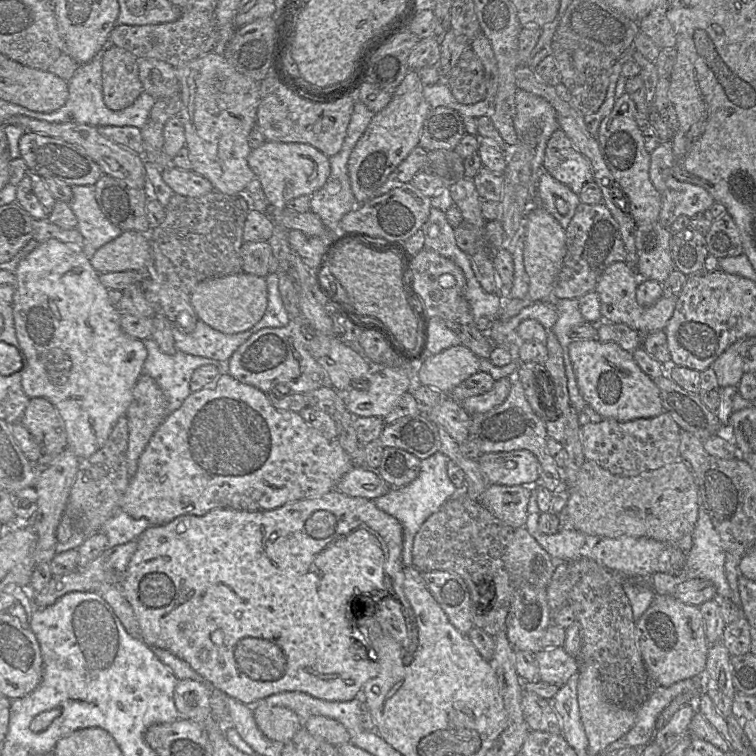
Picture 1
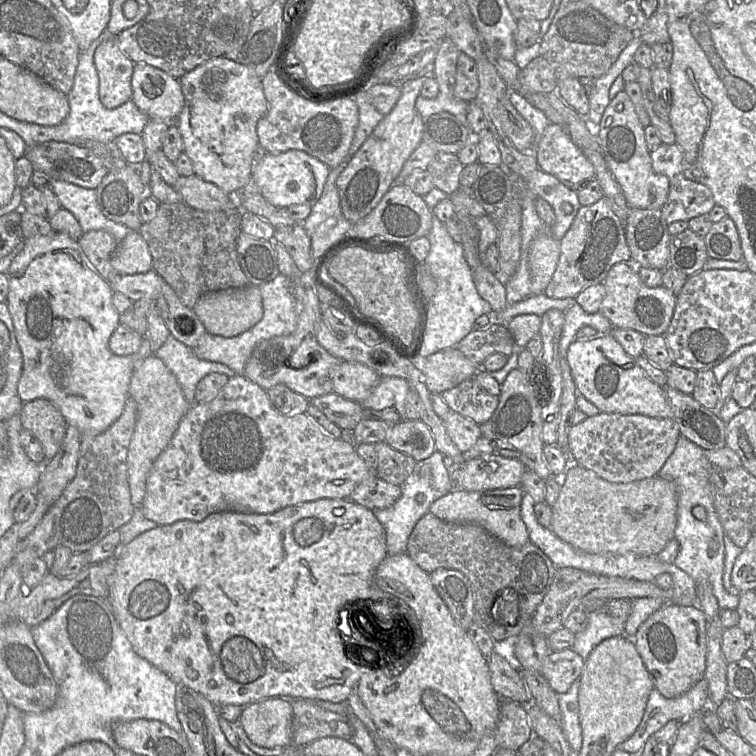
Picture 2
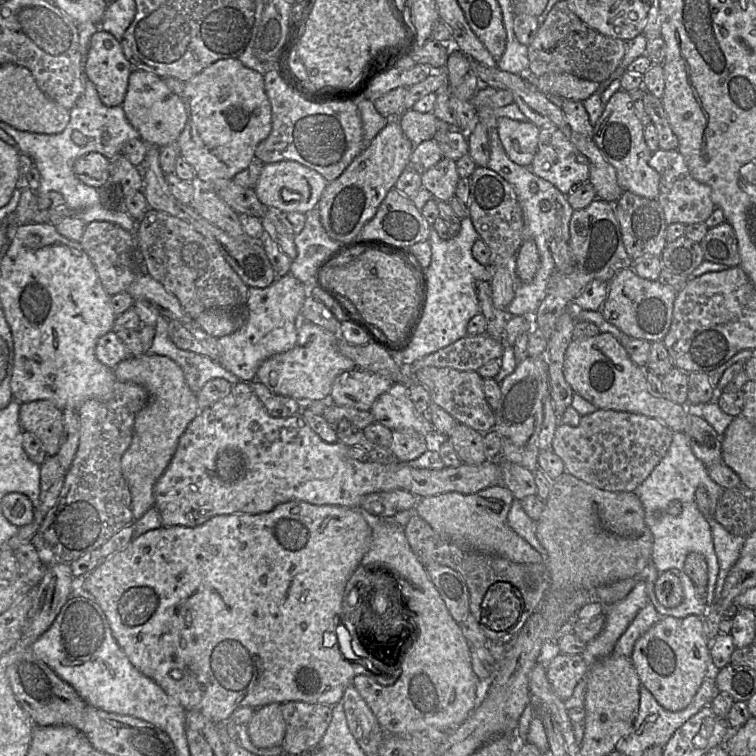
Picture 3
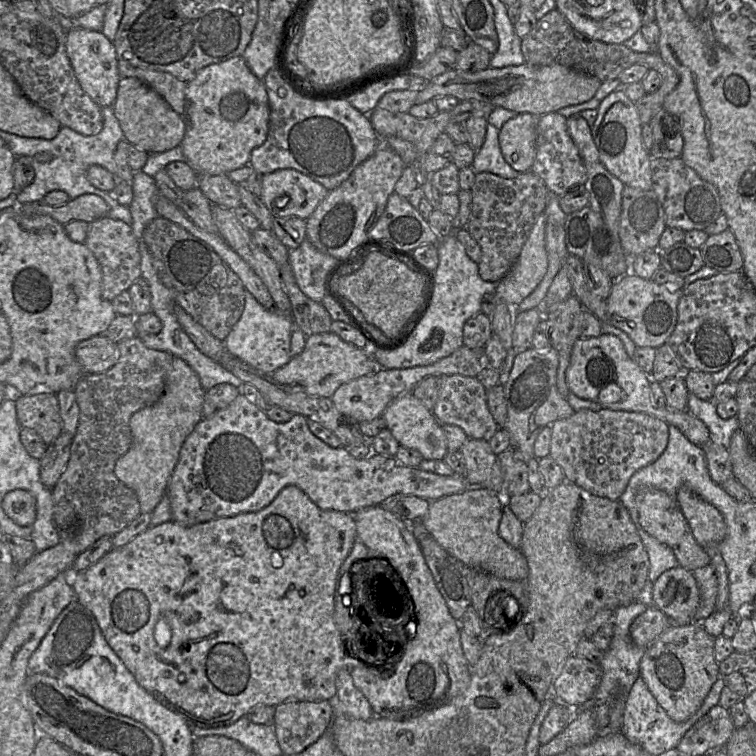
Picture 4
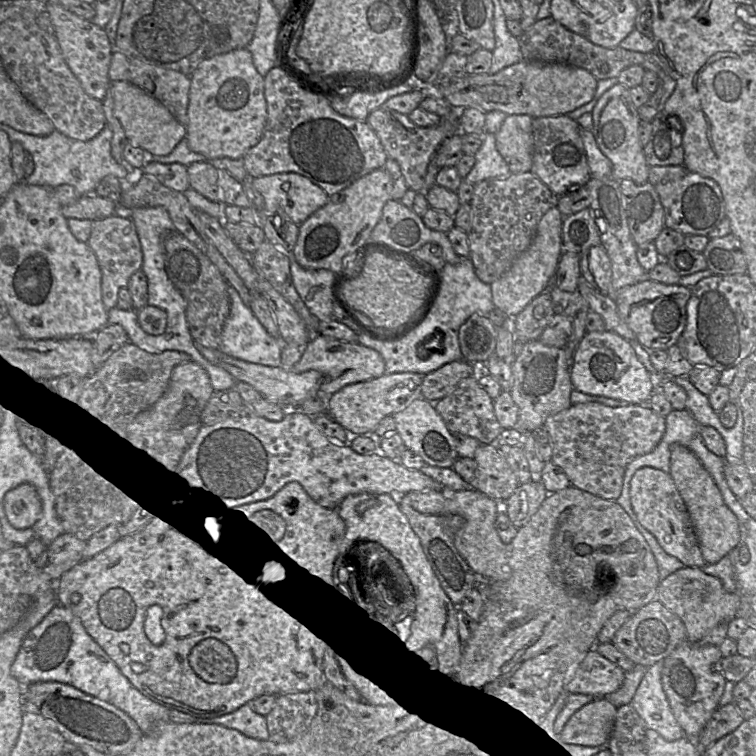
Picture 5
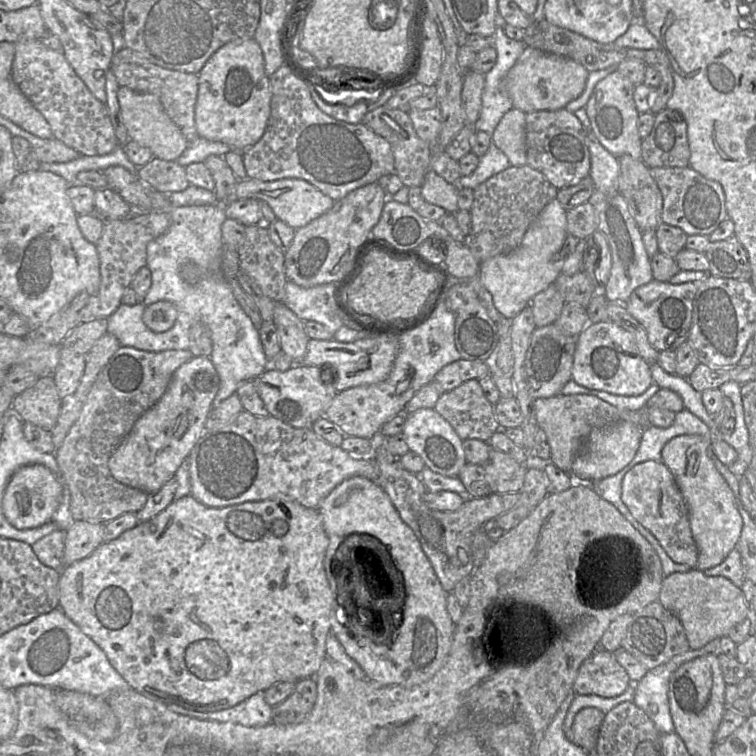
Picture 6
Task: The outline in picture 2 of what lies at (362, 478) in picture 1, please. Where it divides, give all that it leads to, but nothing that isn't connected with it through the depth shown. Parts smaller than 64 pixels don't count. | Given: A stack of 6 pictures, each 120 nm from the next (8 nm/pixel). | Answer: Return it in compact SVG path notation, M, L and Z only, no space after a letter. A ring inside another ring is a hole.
M374 473L355 487L349 499L370 510L384 509L392 506L401 494L399 485L388 483Z

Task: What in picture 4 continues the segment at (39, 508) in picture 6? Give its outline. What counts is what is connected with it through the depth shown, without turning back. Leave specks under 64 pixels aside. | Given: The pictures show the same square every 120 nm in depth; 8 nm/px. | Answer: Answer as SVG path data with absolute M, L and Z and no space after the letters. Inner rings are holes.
M25 490L9 492L2 501L5 514L18 526L32 527L37 516L36 500Z

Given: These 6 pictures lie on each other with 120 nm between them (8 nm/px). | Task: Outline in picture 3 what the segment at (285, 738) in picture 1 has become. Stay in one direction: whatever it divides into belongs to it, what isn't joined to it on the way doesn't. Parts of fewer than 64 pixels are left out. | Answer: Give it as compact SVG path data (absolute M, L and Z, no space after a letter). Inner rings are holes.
M270 703L255 709L246 726L250 740L256 747L282 745L286 733L282 704Z

